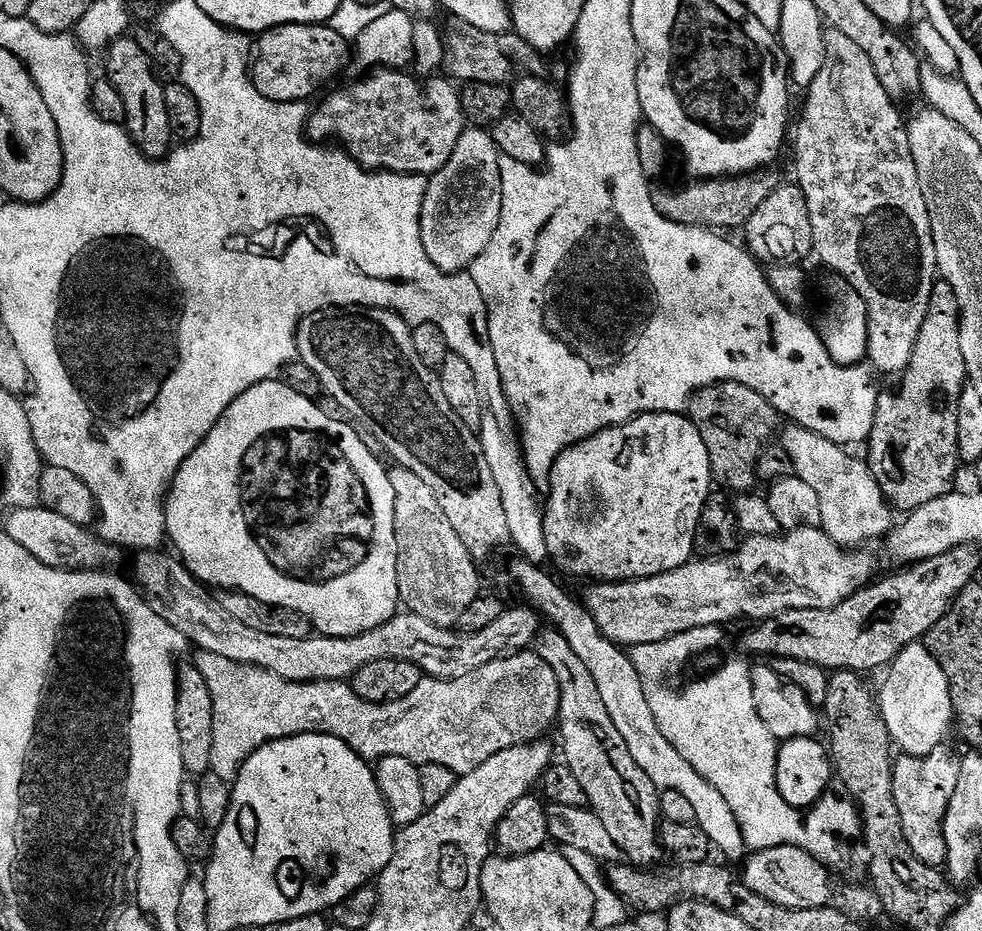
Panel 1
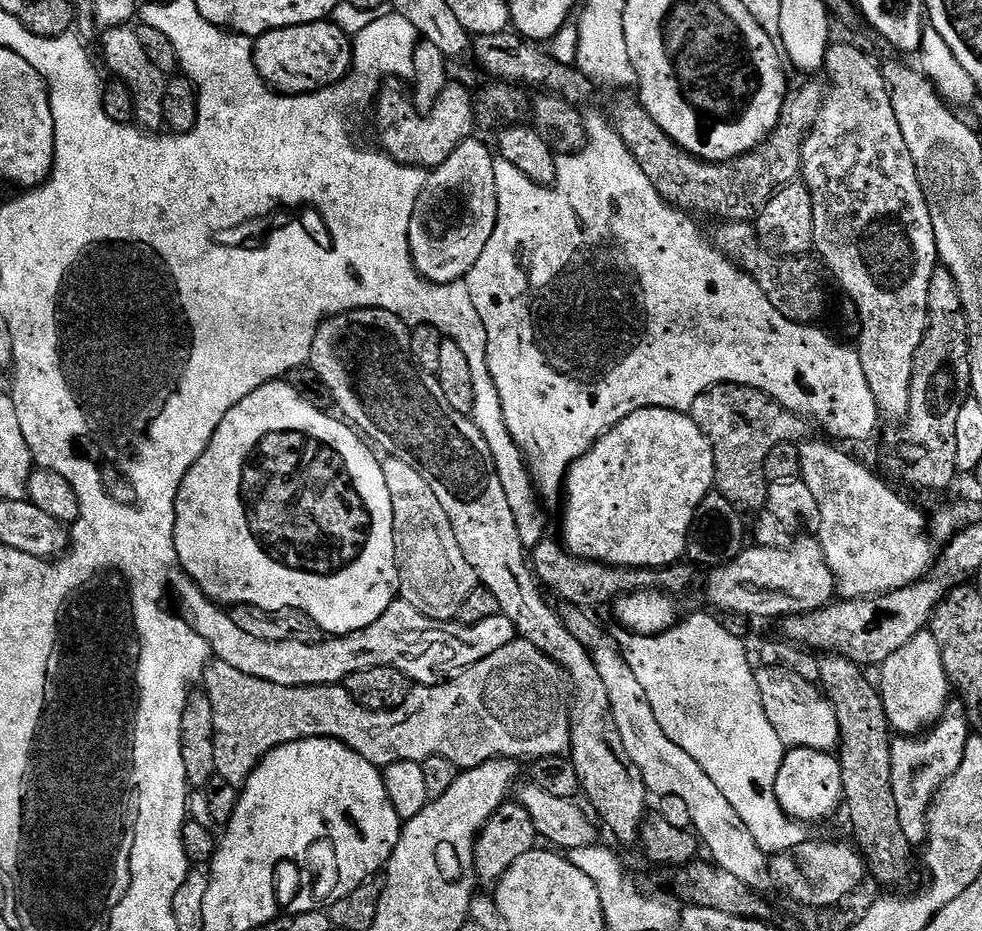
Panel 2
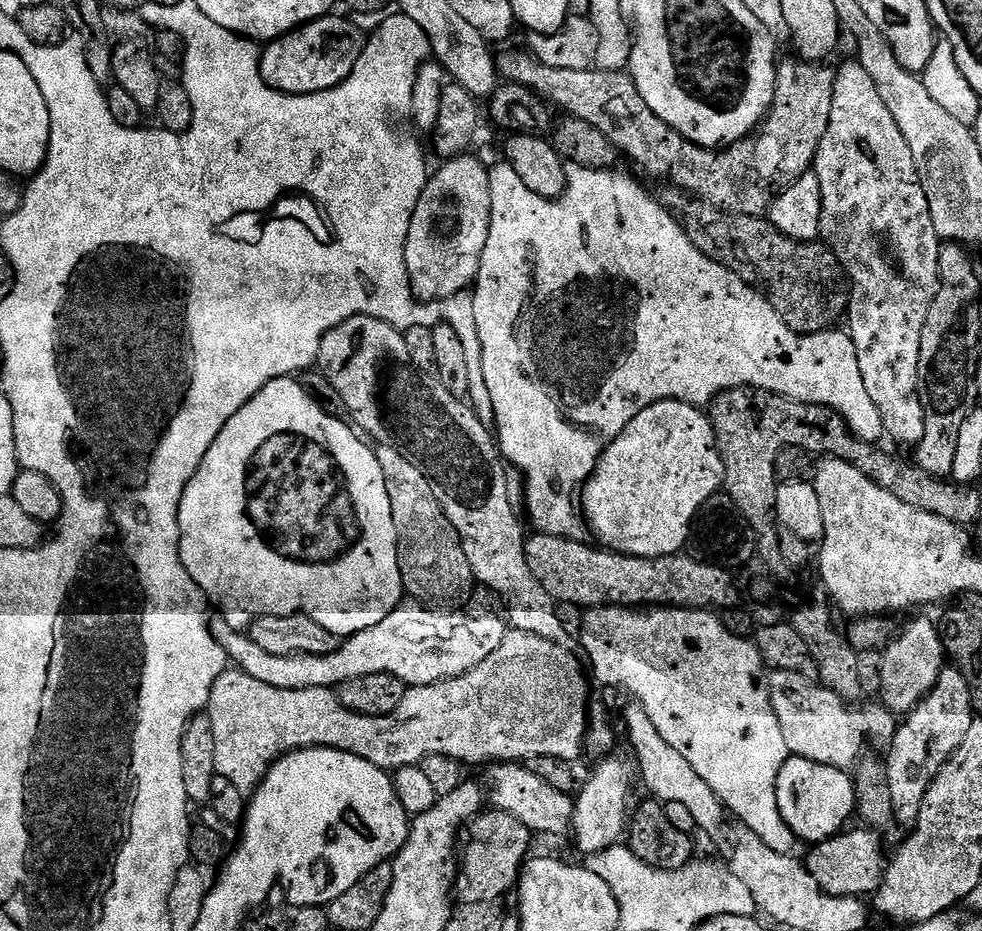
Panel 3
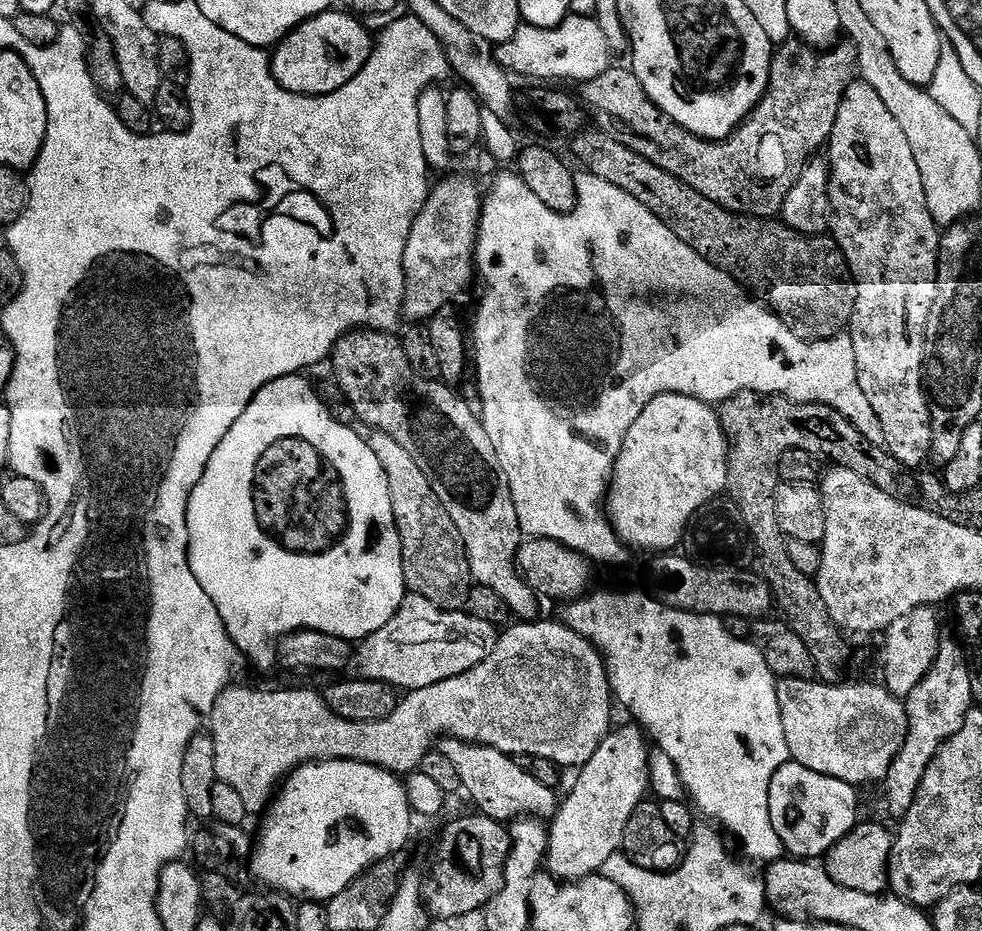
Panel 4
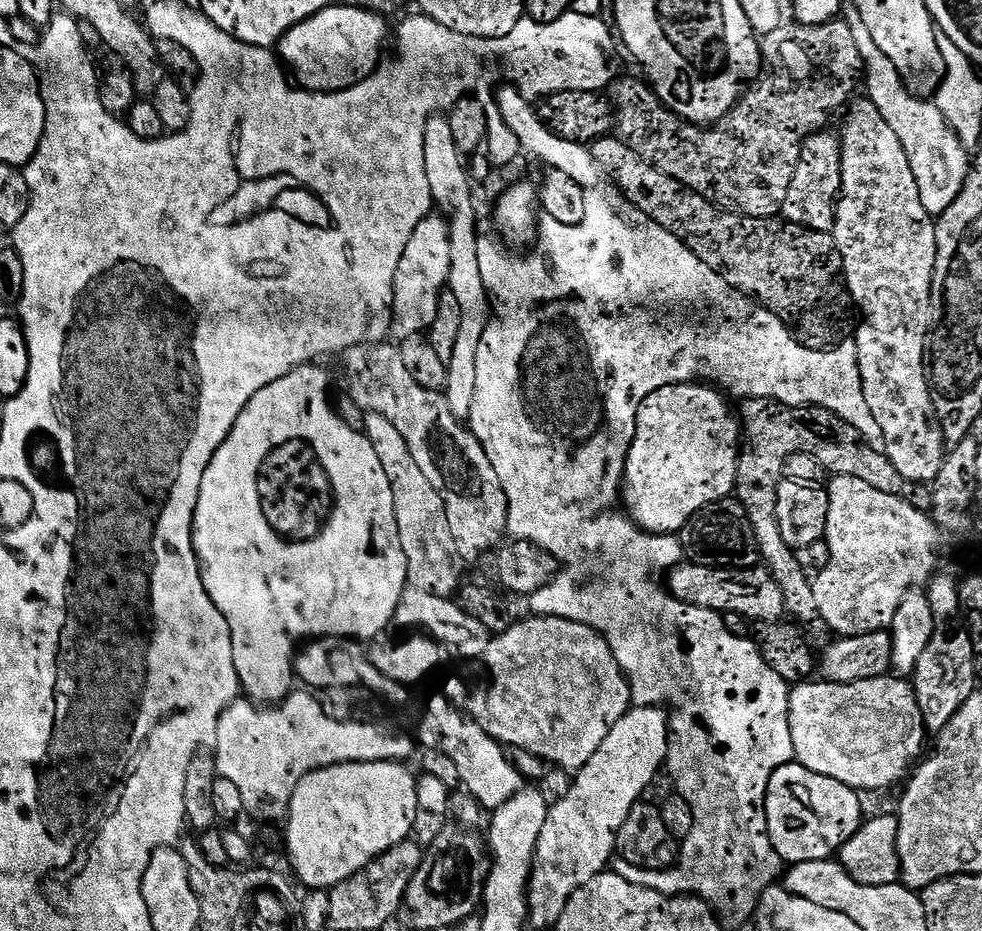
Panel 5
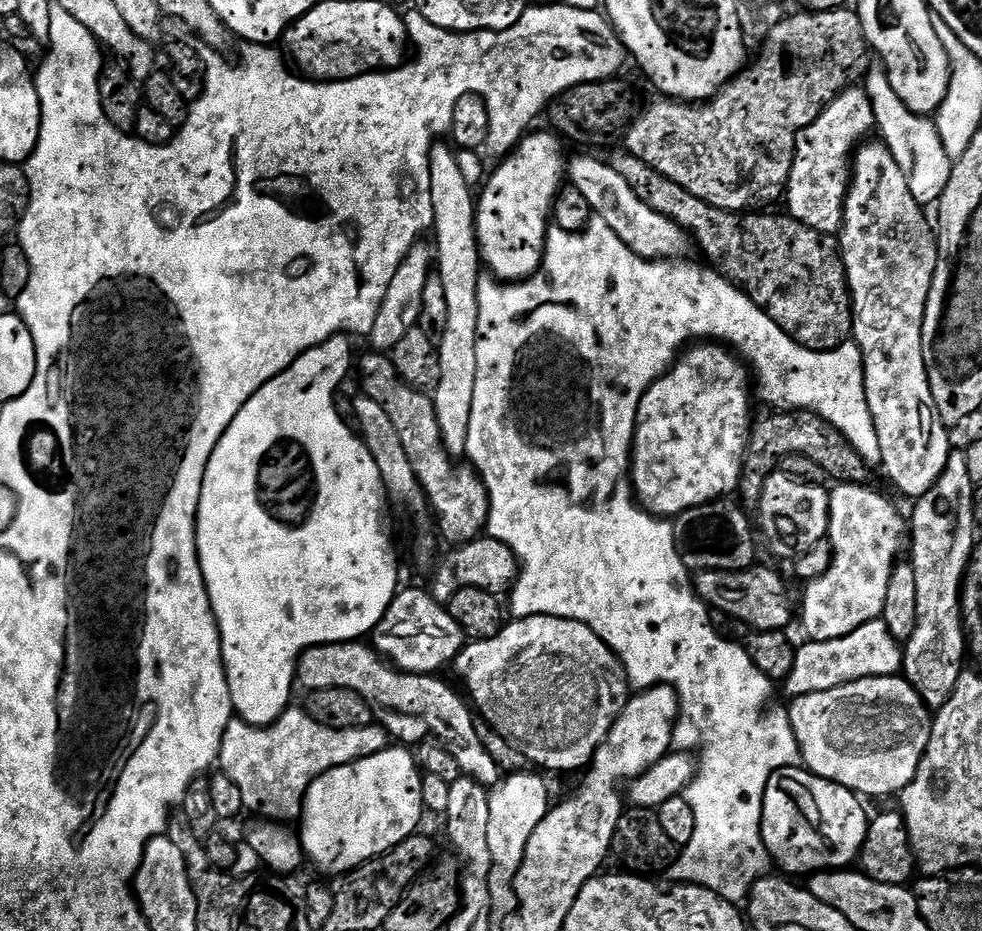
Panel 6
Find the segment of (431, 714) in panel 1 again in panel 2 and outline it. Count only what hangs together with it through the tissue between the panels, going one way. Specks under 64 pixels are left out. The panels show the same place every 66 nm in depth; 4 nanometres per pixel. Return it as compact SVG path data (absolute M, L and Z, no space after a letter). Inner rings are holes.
M523 638L512 640L506 646L502 646L502 650L494 650L494 654L490 654L490 658L478 662L473 668L464 669L455 678L449 678L442 684L413 687L412 693L406 698L406 702L402 702L402 706L398 706L389 712L371 712L362 706L358 706L358 702L354 702L354 698L350 698L348 691L338 684L310 686L309 688L274 686L270 682L262 682L262 678L254 678L250 674L242 674L242 670L234 670L234 666L226 666L226 662L217 659L213 659L212 663L204 671L202 687L204 687L203 691L210 698L210 706L214 710L214 730L216 731L214 734L214 766L216 767L216 775L221 776L226 782L230 782L230 786L234 786L238 790L244 787L252 771L260 765L261 756L265 756L267 752L283 744L289 744L295 740L309 740L315 736L342 742L350 750L362 754L362 758L366 758L366 762L376 765L381 770L388 768L394 762L406 762L407 760L423 762L423 760L431 756L450 758L450 762L454 762L457 768L467 770L469 768L477 768L488 760L499 760L501 758L520 762L523 761L523 756L528 756L527 758L564 756L572 747L570 742L570 718L568 717L570 688L566 683L564 671L549 656L542 654L542 650L538 650L538 646L530 646L530 642Z

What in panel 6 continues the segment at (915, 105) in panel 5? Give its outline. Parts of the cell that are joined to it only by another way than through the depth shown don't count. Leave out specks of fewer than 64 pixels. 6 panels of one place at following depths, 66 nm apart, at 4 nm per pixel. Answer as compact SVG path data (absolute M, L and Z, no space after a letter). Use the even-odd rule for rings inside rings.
M873 63L866 73L867 80L866 91L874 106L879 139L894 154L898 166L907 171L910 194L914 194L914 198L922 206L935 205L950 182L954 163L946 152L935 123L929 117L910 111L902 102L902 98L894 94L894 86L890 86L888 81L888 69L883 64Z

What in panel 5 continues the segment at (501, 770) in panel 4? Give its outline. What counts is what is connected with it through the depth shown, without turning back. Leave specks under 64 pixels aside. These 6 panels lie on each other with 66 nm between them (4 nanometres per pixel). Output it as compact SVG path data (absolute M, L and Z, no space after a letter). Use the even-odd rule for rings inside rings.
M437 694L425 706L424 717L420 720L420 740L425 744L423 747L427 751L446 754L446 758L450 758L456 763L458 766L458 778L463 791L469 792L486 810L500 808L506 802L510 802L510 798L514 798L514 794L518 794L521 788L525 787L526 781L524 777L518 774L518 770L514 770L514 766L508 760L505 745L498 743L494 738L490 738L486 734L486 730L482 730L482 726L478 726L476 720L468 717L443 694Z

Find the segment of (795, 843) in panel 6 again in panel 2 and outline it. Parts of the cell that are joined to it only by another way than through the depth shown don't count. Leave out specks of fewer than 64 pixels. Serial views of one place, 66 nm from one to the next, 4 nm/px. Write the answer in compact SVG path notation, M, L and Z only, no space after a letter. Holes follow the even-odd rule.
M809 748L787 749L782 766L778 770L776 797L784 813L805 826L811 826L827 816L834 815L836 807L839 809L844 799L839 759L832 752Z

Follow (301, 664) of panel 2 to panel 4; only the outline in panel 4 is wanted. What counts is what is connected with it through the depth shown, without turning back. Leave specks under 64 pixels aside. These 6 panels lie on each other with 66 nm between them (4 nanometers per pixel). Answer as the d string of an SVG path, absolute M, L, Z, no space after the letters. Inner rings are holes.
M415 594L405 595L400 609L382 626L382 630L374 630L364 640L359 641L354 660L360 663L359 675L365 680L384 680L397 690L417 692L426 686L434 686L438 682L446 682L446 678L454 678L474 666L478 666L496 648L498 639L497 625L482 622L469 616L463 610L440 608L434 602Z

